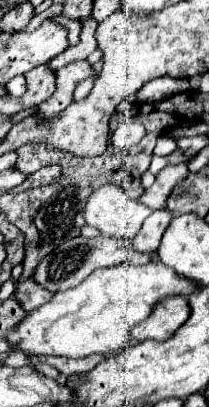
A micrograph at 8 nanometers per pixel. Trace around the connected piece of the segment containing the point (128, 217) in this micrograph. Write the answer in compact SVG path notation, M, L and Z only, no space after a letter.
M108 184L90 196L84 208L84 220L86 224L96 226L104 236L124 238L130 242L150 212L148 206L128 198L122 188Z

